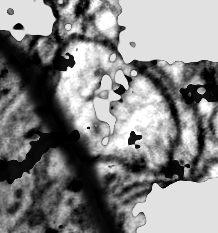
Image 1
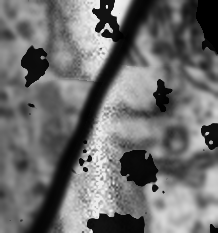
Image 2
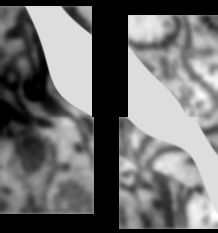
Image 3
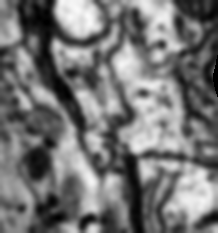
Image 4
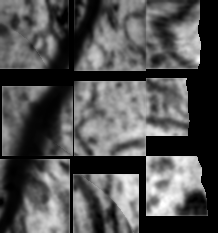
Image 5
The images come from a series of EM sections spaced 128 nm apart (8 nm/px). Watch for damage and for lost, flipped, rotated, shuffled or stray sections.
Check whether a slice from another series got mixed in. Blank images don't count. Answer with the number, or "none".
none

